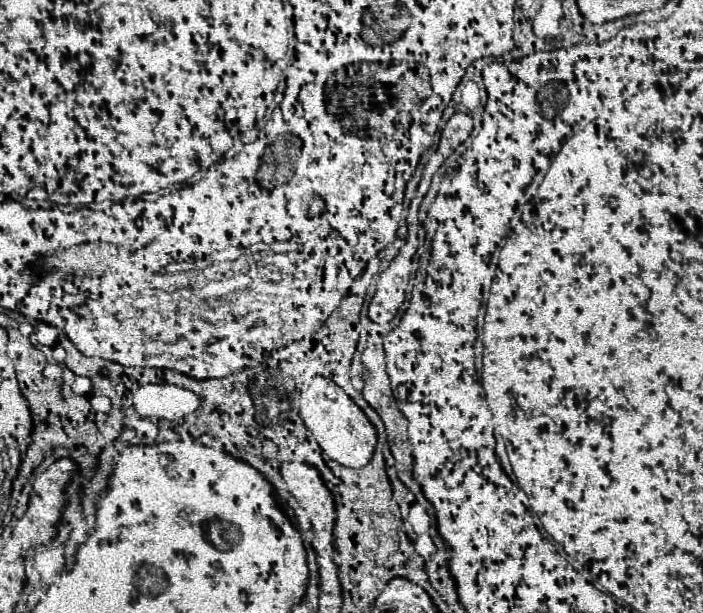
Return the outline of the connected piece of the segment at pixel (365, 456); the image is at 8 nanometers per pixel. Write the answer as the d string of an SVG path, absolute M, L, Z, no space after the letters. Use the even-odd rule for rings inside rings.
M321 378L321 382L311 392L301 394L299 416L303 424L309 428L309 432L313 434L319 448L327 452L331 460L347 468L361 468L371 460L375 448L373 428L337 384L329 382L327 378Z

